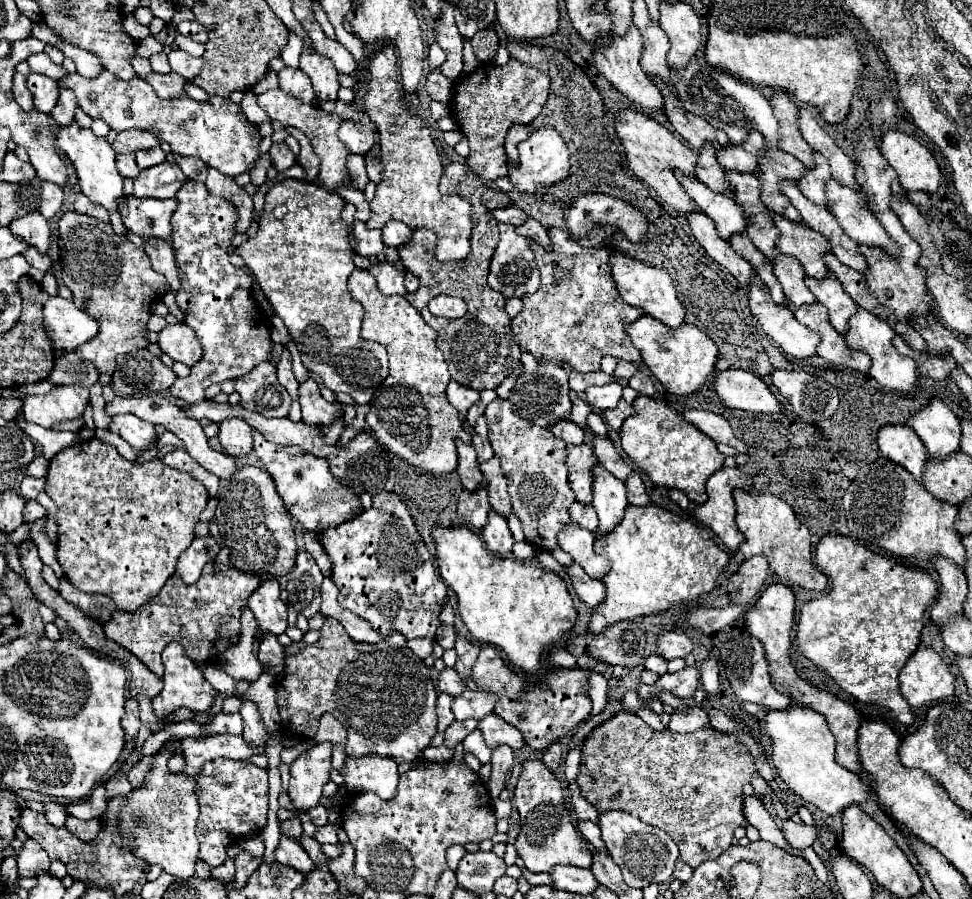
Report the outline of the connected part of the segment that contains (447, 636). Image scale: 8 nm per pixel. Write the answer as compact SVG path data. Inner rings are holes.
M442 626L442 630L438 632L438 640L436 640L444 650L446 648L454 648L456 642L456 630L454 626Z

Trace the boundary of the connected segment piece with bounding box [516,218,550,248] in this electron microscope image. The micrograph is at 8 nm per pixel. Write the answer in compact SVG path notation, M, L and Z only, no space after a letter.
M528 218L528 220L524 220L520 226L516 226L516 230L518 230L518 234L522 234L522 236L528 236L528 238L532 238L532 240L536 240L538 244L542 244L542 246L546 246L546 248L550 248L550 238L548 238L548 230L538 222L538 220L534 220L534 218Z

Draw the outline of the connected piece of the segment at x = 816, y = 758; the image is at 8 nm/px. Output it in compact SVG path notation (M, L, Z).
M790 706L786 710L768 710L762 718L764 732L772 738L772 762L778 776L802 800L814 804L826 814L836 814L850 804L860 804L868 798L870 786L862 778L834 760L834 736L822 714L804 706Z

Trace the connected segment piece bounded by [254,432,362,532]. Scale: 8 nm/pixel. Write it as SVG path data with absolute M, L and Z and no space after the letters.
M254 432L254 436L256 436L256 456L264 462L264 468L274 478L276 490L282 496L284 504L288 506L288 512L302 524L304 530L322 532L328 526L338 526L362 512L358 496L350 492L346 486L342 486L330 474L326 460L316 458L298 446L276 446L266 438L262 438L260 432Z

